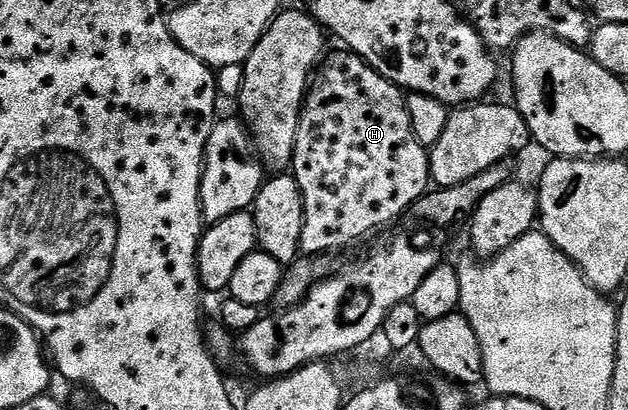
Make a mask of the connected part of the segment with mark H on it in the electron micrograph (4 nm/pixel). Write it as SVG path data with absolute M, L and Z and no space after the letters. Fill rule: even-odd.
M330 52L323 57L306 91L296 128L292 175L302 189L303 232L299 244L306 256L322 256L330 252L326 250L354 246L361 238L392 225L432 186L430 155L427 147L416 140L416 132L412 132L402 87L380 76L365 58L353 52L341 53Z

